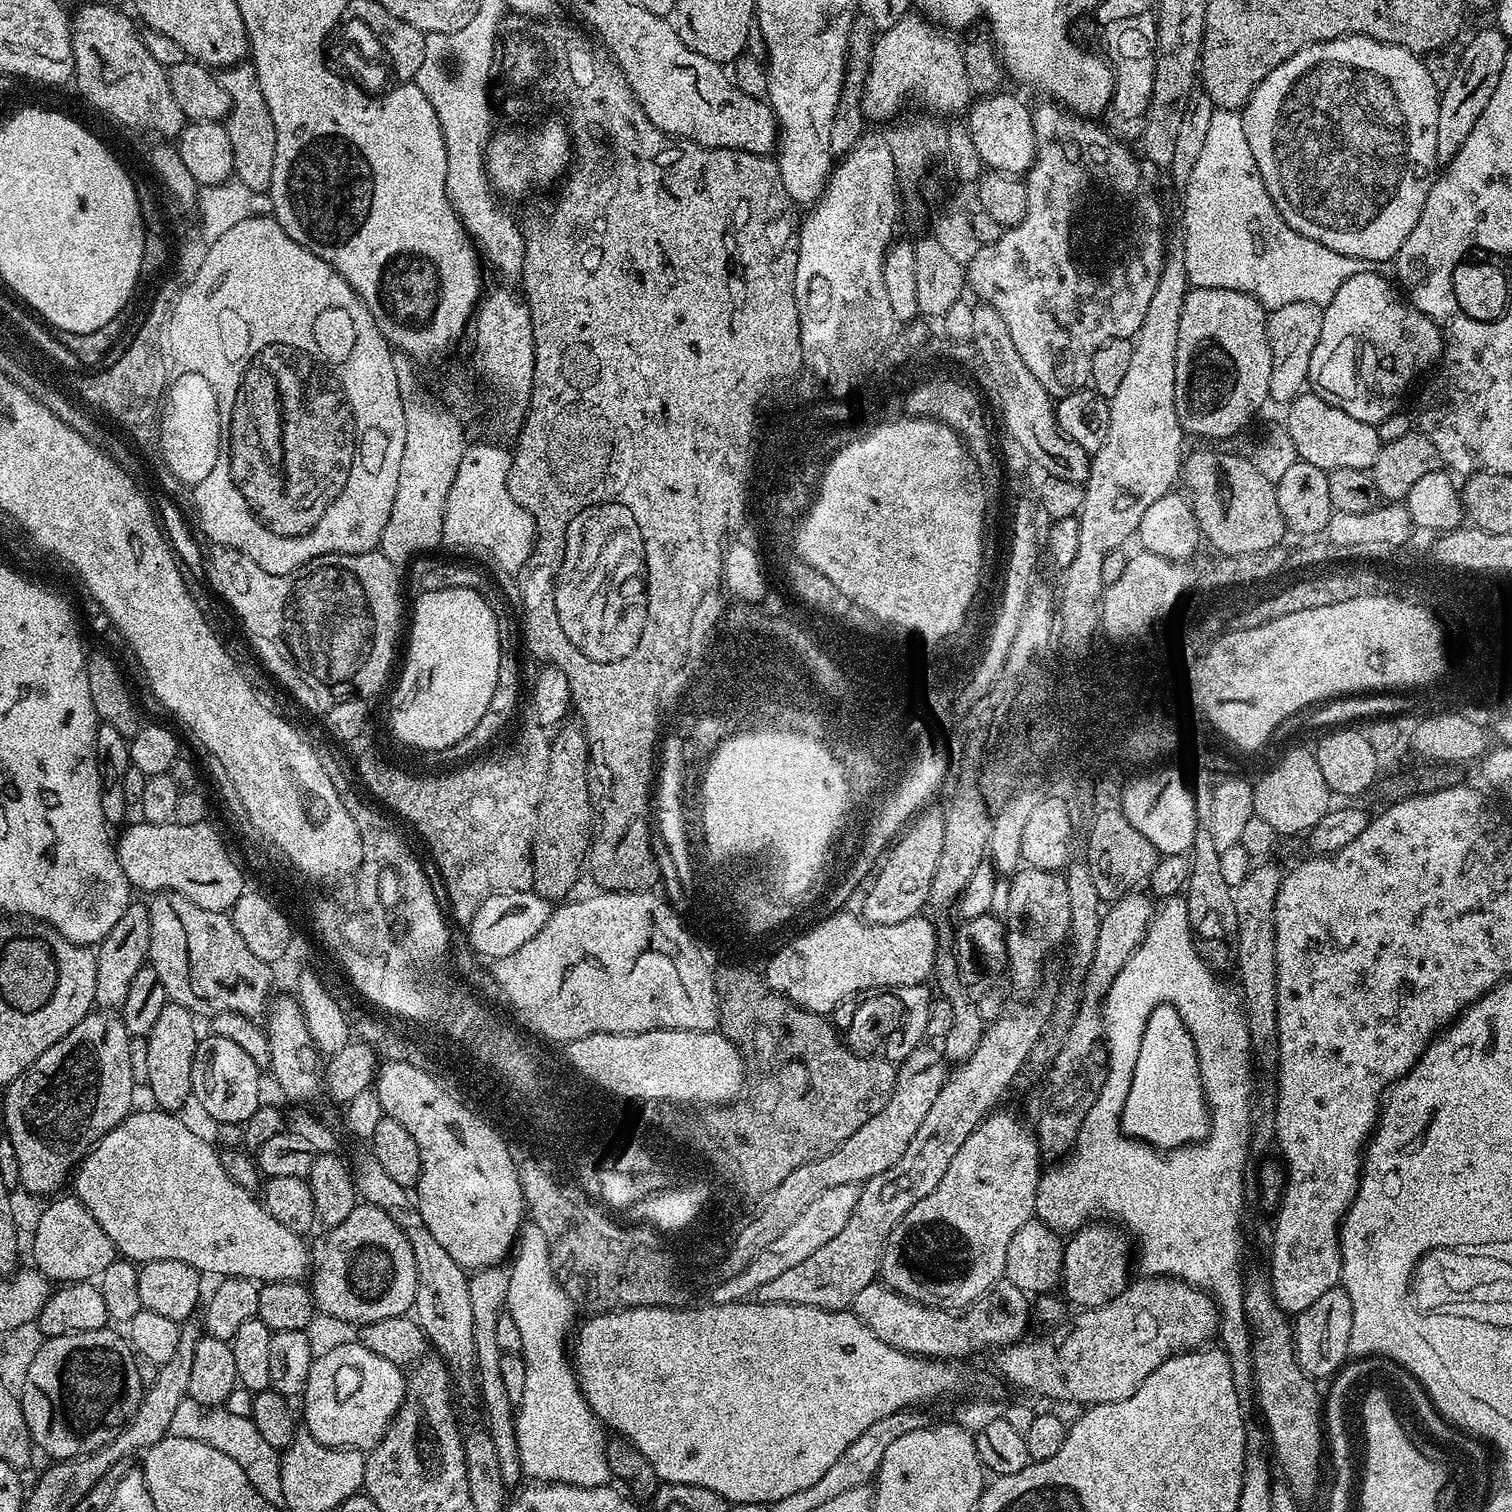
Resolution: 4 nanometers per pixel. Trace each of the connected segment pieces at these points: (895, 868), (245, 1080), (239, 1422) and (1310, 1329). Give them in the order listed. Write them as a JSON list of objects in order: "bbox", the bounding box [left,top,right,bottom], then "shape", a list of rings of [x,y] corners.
[{"bbox":[863,806,946,925],"shape":[[[929,806],[912,817],[898,839],[887,849],[874,872],[876,881],[864,896],[863,919],[870,924],[890,925],[905,921],[925,911],[930,894],[930,882],[934,870],[938,870],[938,858],[942,855],[942,838],[946,838],[945,813]]]},{"bbox":[192,1034,262,1126],"shape":[[[208,1034],[208,1037],[201,1039],[196,1045],[194,1054],[194,1066],[192,1067],[192,1096],[200,1103],[200,1108],[216,1120],[217,1125],[239,1124],[243,1126],[258,1110],[262,1103],[260,1097],[260,1076],[262,1070],[242,1050],[242,1046],[230,1042],[230,1038],[222,1038],[215,1034]]]},{"bbox":[169,1397,284,1508],"shape":[[[184,1397],[177,1409],[174,1410],[174,1415],[170,1420],[169,1435],[206,1442],[208,1446],[222,1451],[222,1454],[229,1455],[238,1466],[242,1467],[246,1473],[246,1478],[249,1478],[250,1484],[254,1486],[254,1490],[258,1491],[258,1494],[262,1495],[262,1498],[265,1498],[271,1505],[284,1508],[281,1453],[279,1449],[271,1446],[266,1438],[262,1437],[261,1431],[255,1426],[251,1417],[239,1417],[238,1414],[233,1414],[222,1406],[206,1406],[204,1403]]]},{"bbox":[1294,1286,1352,1378],"shape":[[[1343,1286],[1326,1290],[1322,1298],[1317,1298],[1311,1306],[1306,1306],[1294,1320],[1294,1339],[1296,1342],[1296,1361],[1306,1375],[1313,1378],[1331,1377],[1340,1372],[1349,1359],[1348,1343],[1352,1329],[1352,1307],[1350,1294]]]}]

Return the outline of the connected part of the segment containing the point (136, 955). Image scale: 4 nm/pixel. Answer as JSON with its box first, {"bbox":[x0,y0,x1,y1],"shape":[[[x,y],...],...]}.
{"bbox":[95,902,150,1010],"shape":[[[136,902],[129,903],[128,909],[114,922],[114,930],[106,934],[106,938],[100,941],[95,949],[96,953],[96,1004],[104,1010],[119,1010],[123,1008],[126,1002],[126,994],[130,990],[130,982],[134,974],[138,974],[140,968],[145,967],[148,960],[148,951],[150,950],[150,914],[148,913],[147,903]]]}

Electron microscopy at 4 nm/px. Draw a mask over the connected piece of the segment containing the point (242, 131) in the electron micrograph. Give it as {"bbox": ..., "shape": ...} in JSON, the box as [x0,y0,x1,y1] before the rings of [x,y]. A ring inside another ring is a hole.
{"bbox":[218,62,276,191],"shape":[[[241,62],[223,69],[218,79],[231,98],[231,110],[224,125],[230,135],[231,150],[234,154],[233,175],[240,184],[250,190],[269,191],[273,180],[276,139],[274,120],[270,115],[270,108],[266,105],[262,88],[258,86],[257,72],[250,62]]]}

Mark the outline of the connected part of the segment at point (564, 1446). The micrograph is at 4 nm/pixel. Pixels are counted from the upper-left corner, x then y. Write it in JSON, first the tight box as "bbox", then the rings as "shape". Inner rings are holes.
{"bbox":[506,1222,610,1488],"shape":[[[528,1222],[523,1225],[508,1277],[510,1290],[506,1290],[506,1312],[514,1318],[518,1326],[518,1335],[522,1338],[520,1352],[526,1362],[526,1387],[515,1413],[518,1453],[521,1454],[523,1475],[536,1482],[573,1484],[579,1488],[605,1487],[610,1480],[606,1435],[604,1436],[606,1428],[592,1413],[592,1407],[582,1394],[576,1369],[570,1359],[570,1337],[577,1323],[576,1308],[572,1305],[573,1297],[556,1281],[550,1246],[546,1242],[546,1234],[537,1224]]]}

